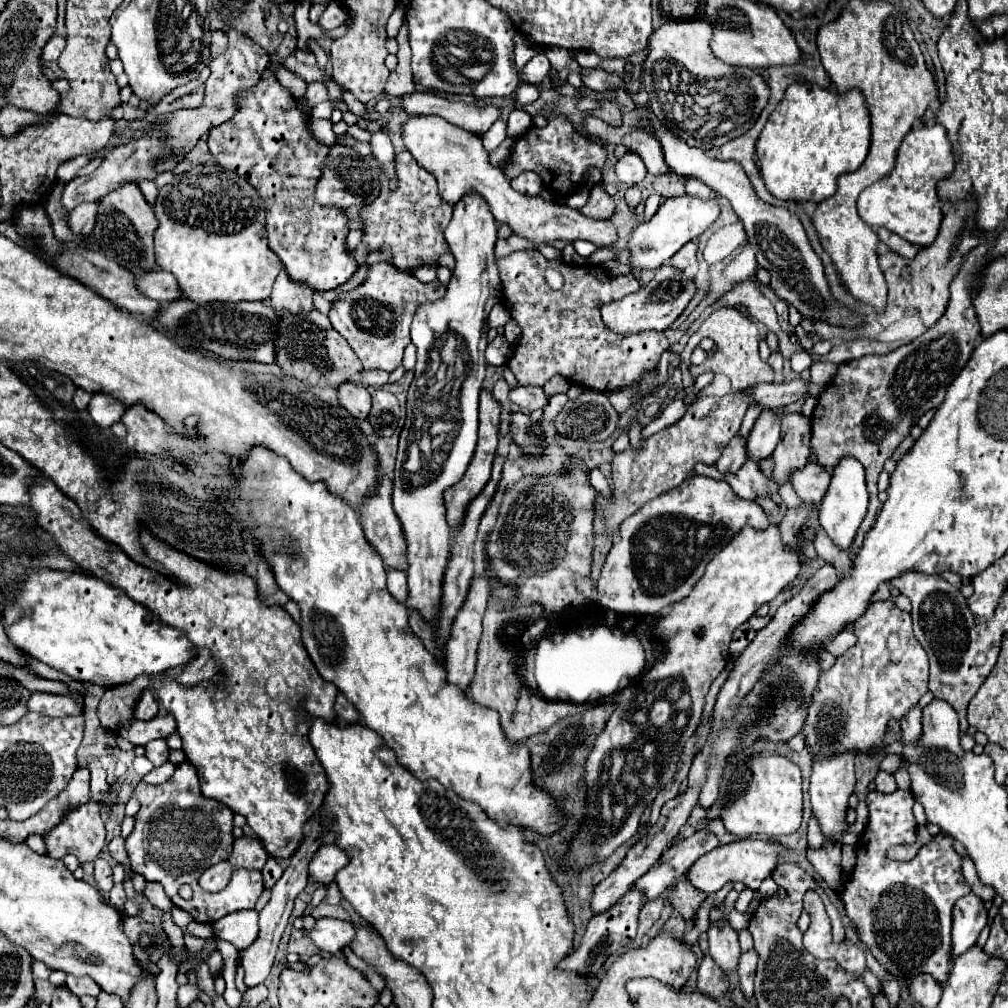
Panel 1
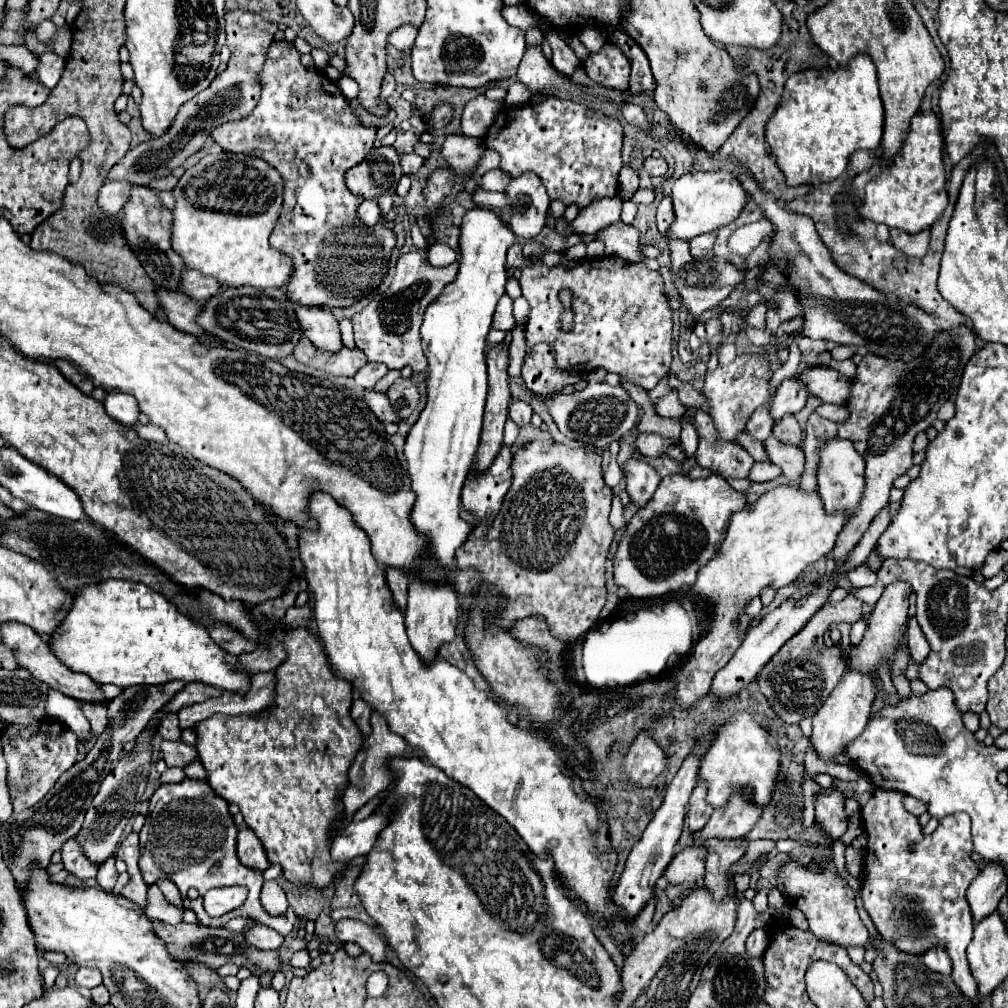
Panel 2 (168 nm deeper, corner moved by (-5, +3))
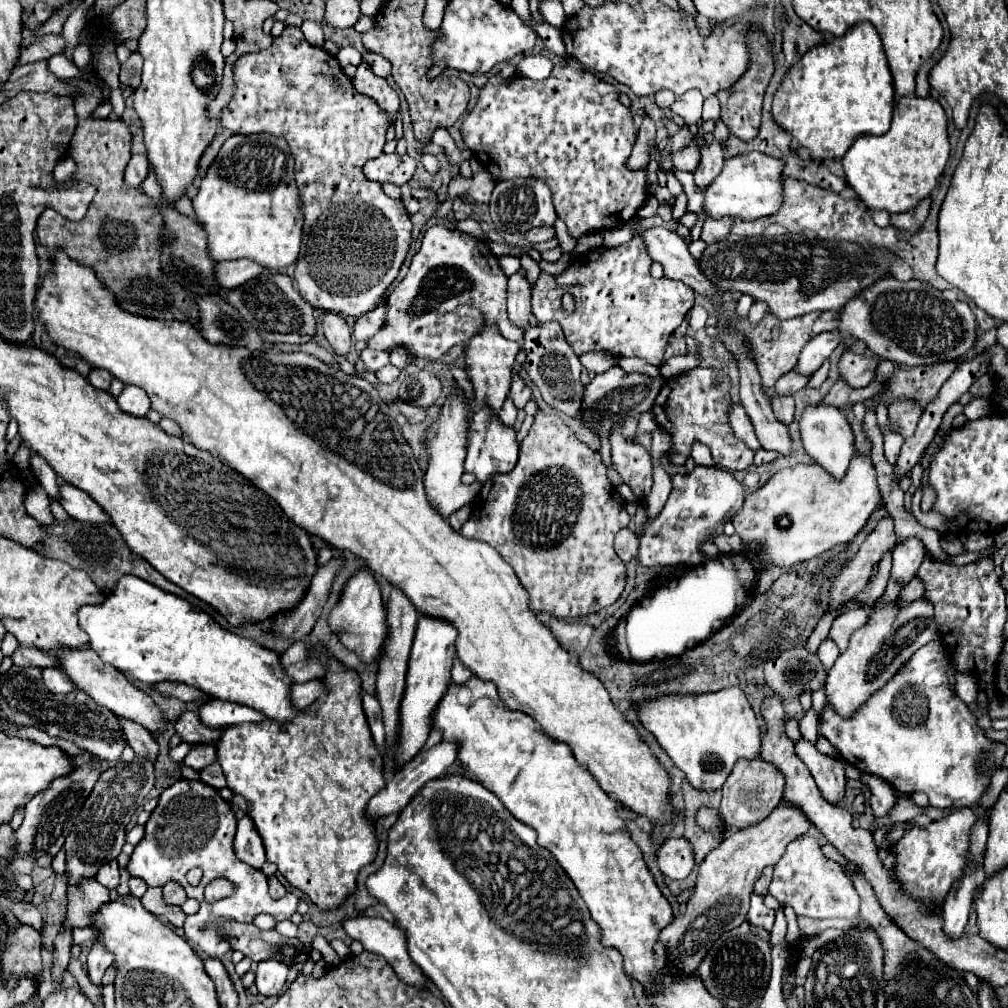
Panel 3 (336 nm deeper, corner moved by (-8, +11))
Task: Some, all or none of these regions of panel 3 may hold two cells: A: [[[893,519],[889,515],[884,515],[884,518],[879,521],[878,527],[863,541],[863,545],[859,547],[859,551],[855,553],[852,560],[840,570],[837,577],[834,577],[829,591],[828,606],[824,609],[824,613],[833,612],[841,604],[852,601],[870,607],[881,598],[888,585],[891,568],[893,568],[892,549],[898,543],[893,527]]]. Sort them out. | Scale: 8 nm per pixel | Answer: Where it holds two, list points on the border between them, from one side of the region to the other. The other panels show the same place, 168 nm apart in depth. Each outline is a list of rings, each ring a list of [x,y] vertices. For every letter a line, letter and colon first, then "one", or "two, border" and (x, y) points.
A: two, border (891, 550), (888, 550), (881, 557), (864, 588), (857, 597), (851, 600)

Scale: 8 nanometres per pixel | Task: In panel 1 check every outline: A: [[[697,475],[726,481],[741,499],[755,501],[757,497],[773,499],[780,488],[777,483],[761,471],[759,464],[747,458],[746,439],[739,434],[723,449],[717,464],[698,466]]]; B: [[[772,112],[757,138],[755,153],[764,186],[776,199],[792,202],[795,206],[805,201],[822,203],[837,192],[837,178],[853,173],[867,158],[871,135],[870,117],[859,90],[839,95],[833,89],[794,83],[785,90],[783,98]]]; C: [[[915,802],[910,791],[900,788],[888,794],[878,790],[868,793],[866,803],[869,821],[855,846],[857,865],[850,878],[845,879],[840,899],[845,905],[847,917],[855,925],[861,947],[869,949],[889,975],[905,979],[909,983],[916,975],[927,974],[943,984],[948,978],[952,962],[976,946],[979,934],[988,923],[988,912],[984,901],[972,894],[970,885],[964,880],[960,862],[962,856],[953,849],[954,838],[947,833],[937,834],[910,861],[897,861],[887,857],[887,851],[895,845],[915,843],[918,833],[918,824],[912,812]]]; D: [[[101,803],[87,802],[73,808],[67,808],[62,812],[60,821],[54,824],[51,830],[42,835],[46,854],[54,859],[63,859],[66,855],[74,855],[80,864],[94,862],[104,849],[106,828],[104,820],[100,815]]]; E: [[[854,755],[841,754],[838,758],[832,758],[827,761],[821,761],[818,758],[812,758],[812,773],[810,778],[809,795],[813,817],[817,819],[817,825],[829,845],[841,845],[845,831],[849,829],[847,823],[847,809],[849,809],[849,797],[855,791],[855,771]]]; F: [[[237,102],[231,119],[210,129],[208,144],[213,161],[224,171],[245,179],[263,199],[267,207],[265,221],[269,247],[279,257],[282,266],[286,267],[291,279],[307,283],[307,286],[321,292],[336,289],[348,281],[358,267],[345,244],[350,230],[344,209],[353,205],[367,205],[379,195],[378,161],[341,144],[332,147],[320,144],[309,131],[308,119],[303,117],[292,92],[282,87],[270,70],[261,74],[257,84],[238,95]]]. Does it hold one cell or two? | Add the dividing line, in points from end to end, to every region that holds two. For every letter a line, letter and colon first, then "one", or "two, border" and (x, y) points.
A: two, border (748, 460), (733, 473), (725, 474), (720, 472), (714, 465)
B: one
C: two, border (971, 893), (969, 892), (959, 898), (952, 907), (950, 928), (950, 959), (952, 961)
D: one
E: one
F: two, border (331, 147), (319, 169), (313, 187), (313, 199), (319, 205), (339, 206), (343, 209)

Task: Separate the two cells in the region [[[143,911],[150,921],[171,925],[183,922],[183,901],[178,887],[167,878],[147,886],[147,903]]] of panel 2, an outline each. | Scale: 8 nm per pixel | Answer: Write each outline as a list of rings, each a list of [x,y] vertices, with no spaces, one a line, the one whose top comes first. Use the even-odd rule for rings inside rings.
[[[167,878],[160,879],[156,881],[156,885],[158,885],[158,888],[162,891],[166,901],[178,908],[183,908],[183,901],[180,892],[178,891],[178,887],[176,887],[172,881]]]
[[[156,884],[147,886],[147,903],[143,911],[150,921],[163,921],[171,925],[183,922],[183,908],[166,901]]]

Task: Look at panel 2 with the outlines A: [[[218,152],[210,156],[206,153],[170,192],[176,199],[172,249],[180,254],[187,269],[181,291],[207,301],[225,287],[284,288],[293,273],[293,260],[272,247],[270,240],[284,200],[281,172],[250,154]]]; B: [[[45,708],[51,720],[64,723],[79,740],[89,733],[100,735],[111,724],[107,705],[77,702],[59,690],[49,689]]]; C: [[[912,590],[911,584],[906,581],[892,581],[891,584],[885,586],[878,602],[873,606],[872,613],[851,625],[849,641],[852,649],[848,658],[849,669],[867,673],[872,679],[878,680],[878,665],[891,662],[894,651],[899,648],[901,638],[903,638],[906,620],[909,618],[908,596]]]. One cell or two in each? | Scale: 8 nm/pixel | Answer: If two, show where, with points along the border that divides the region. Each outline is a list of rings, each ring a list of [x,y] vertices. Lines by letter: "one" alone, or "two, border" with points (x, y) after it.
A: two, border (187, 269), (192, 268), (199, 270), (203, 274), (212, 275), (224, 287)
B: two, border (78, 702), (85, 717), (91, 732)
C: two, border (865, 618), (867, 625), (862, 639), (851, 647)

